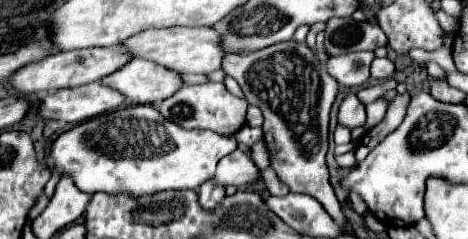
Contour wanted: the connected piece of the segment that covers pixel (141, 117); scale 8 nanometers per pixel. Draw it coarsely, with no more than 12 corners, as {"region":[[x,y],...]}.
{"region":[[131,105],[61,133],[83,193],[197,189],[237,149]]}

